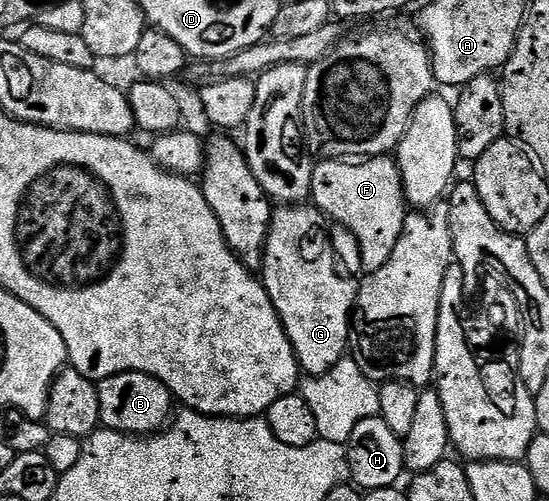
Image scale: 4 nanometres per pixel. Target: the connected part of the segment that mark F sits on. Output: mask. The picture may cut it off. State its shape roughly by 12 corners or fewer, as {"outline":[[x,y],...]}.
{"outline":[[388,156],[325,160],[311,203],[344,225],[364,272],[404,229],[400,167]]}

